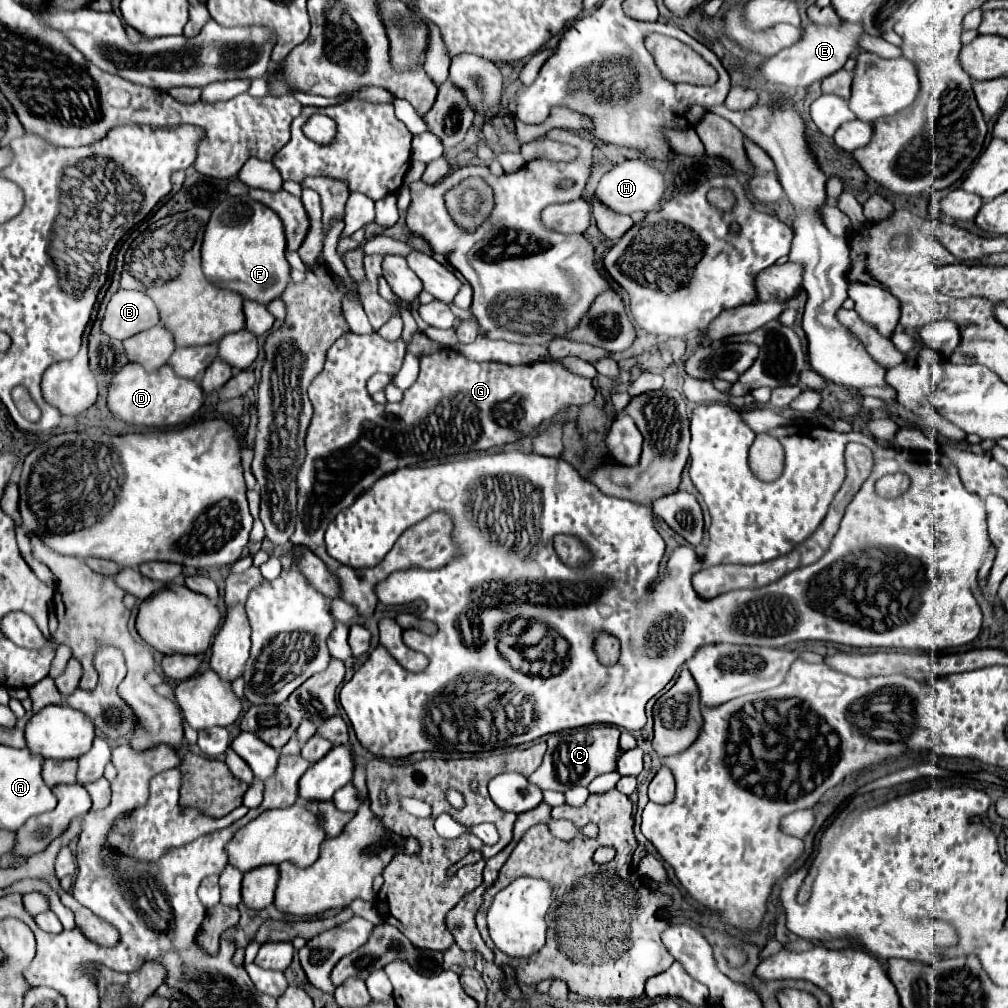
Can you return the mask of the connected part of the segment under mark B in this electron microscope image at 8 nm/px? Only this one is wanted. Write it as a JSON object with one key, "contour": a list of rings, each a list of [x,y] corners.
{"contour":[[[119,289],[107,305],[101,329],[109,337],[123,341],[159,323],[159,309],[149,295],[143,291]]]}

